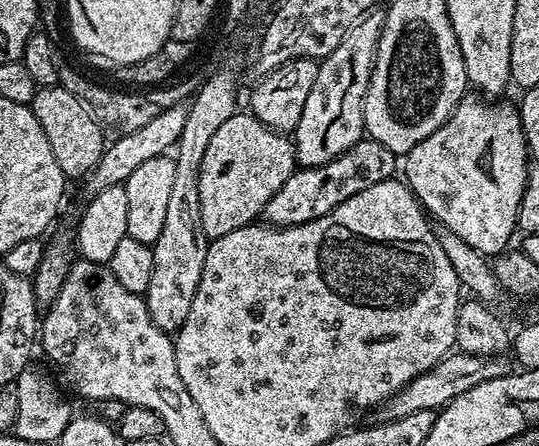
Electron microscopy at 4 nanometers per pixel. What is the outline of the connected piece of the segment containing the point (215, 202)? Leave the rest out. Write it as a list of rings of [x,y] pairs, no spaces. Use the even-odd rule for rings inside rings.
[[[240,110],[222,122],[214,138],[210,138],[210,146],[206,146],[206,158],[202,158],[200,171],[202,230],[209,241],[253,223],[297,167],[293,141],[267,128],[258,117]]]

